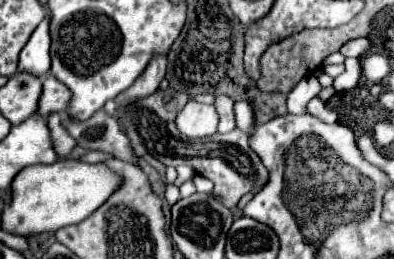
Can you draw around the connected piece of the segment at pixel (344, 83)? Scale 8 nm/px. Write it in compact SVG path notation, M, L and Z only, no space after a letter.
M346 58L344 66L346 66L344 74L340 74L334 80L334 88L336 90L350 90L352 86L358 84L358 78L362 74L362 66L360 66L360 60L358 58Z

